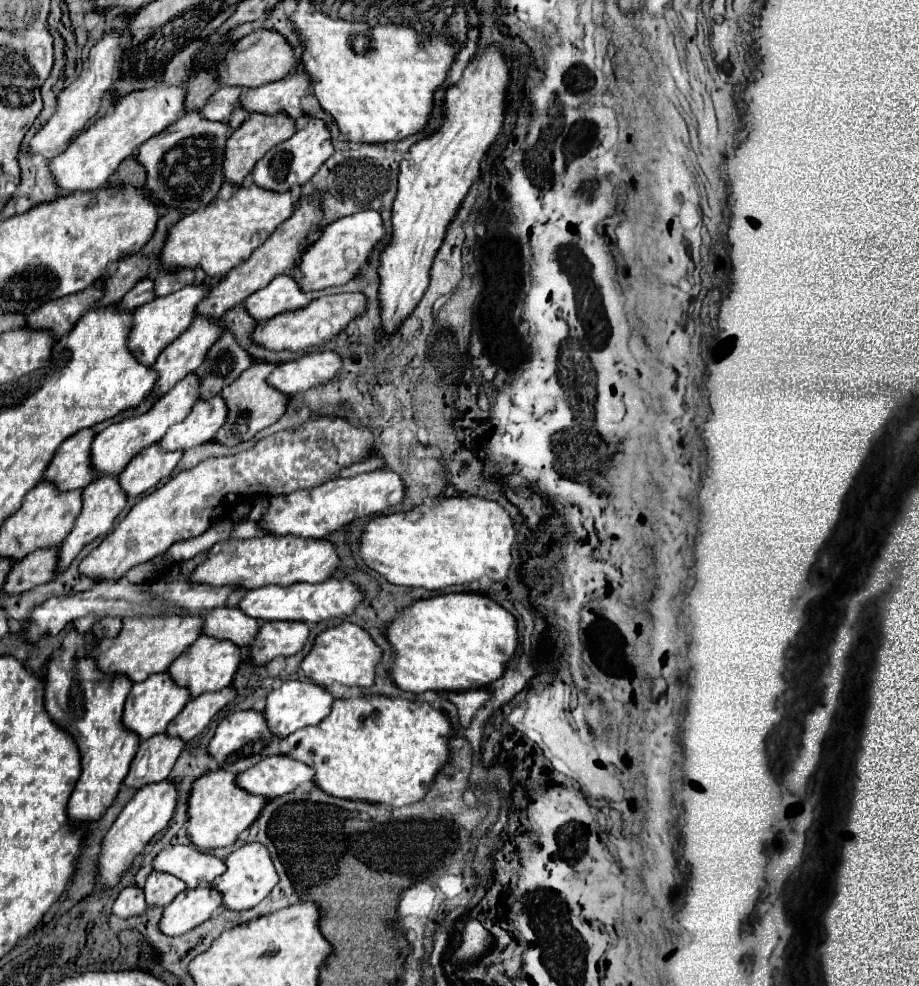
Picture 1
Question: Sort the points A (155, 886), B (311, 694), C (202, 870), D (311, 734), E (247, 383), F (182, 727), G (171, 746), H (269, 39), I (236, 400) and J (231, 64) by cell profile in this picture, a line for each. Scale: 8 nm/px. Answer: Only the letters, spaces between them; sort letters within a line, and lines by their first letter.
A
B
C
D
E I
F
G
H J

